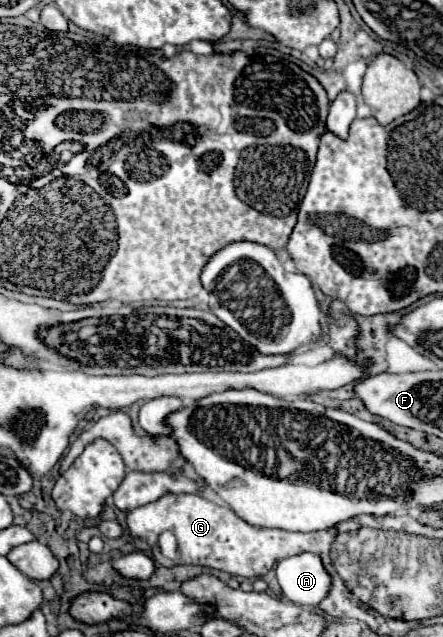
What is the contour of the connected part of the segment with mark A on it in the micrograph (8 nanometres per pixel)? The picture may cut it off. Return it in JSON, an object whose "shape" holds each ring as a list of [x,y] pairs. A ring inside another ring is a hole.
{"shape":[[[316,553],[282,559],[276,567],[276,577],[284,597],[296,605],[318,607],[332,587],[332,577]]]}

